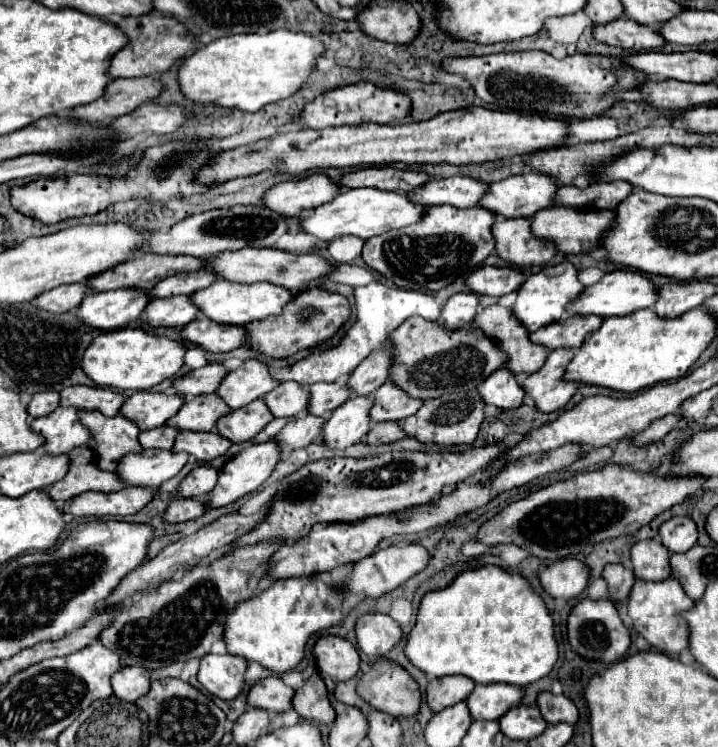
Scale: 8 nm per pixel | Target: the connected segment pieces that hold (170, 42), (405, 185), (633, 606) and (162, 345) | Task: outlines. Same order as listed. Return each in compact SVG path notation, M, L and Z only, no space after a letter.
M148 13L144 17L122 17L114 25L128 37L128 45L112 57L110 69L108 69L110 79L160 77L164 71L170 69L170 65L176 59L184 59L188 53L200 47L200 43L186 31L182 23L178 23L174 17L164 17L160 13L154 13L154 15Z
M364 167L354 173L346 173L338 183L348 189L356 187L374 187L384 191L412 191L420 189L422 185L432 179L424 171L410 171L410 169L394 169L394 167Z
M638 579L628 597L628 617L632 619L632 627L640 637L644 637L658 651L676 657L682 649L688 647L688 629L684 621L680 621L676 615L688 611L692 605L694 601L684 593L682 585L674 579L664 579L658 583Z
M138 327L114 329L98 335L84 353L84 373L100 387L112 387L118 391L144 391L164 379L172 379L184 365L186 345L182 341L168 339L164 335L152 335Z

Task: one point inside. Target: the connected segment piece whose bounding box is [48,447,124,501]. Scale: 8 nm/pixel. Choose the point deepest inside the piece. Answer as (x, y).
(84, 475)

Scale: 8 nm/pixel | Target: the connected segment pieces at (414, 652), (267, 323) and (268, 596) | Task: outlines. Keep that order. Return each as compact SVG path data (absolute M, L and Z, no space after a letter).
M484 565L474 571L460 573L448 587L428 591L422 597L416 625L408 635L404 653L414 667L430 677L464 675L482 685L508 683L526 687L552 671L558 659L558 643L554 639L554 621L544 601L530 589L526 579L506 573L500 567Z
M308 289L298 293L282 311L282 315L266 317L264 321L252 321L246 325L252 349L260 349L270 357L292 357L298 351L312 349L322 345L332 335L336 335L344 323L350 319L350 305L348 299L340 293L330 293L326 289Z
M278 579L274 587L262 591L256 597L240 601L232 615L228 615L224 627L224 641L230 655L244 657L248 663L256 661L272 673L284 673L294 669L304 657L304 647L308 639L326 627L342 621L340 603L344 597L336 593L330 585L318 581L318 597L306 601L302 595L304 579Z

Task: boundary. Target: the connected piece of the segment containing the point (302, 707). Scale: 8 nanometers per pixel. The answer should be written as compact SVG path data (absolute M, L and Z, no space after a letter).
M314 673L310 679L304 681L300 689L296 689L292 697L292 709L308 721L314 723L326 723L330 725L334 721L334 709L328 701L328 691L318 673Z

